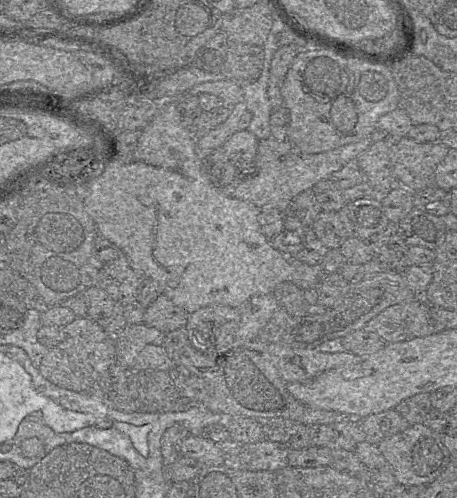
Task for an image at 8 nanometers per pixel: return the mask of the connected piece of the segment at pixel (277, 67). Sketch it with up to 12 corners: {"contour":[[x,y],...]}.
{"contour":[[278,47],[271,60],[267,92],[283,105],[282,83],[299,50]]}

